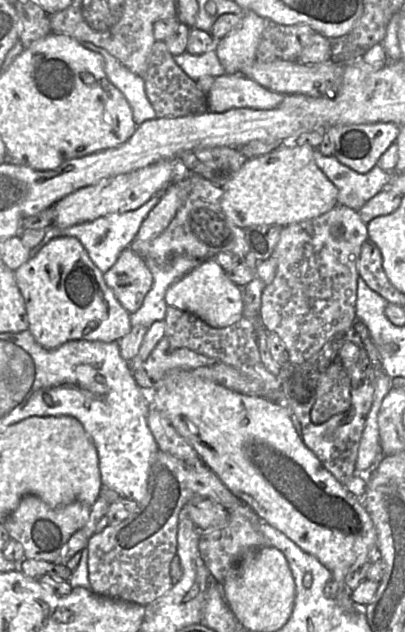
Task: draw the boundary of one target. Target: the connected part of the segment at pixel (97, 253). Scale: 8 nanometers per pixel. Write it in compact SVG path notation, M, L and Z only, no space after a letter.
M154 195L136 210L108 214L93 221L77 224L68 228L58 228L52 224L46 229L43 240L35 248L31 249L31 256L37 254L42 247L54 238L75 237L81 242L95 266L104 274L115 264L119 254L127 247L130 247L141 224L150 211L159 203L160 198L161 195Z

